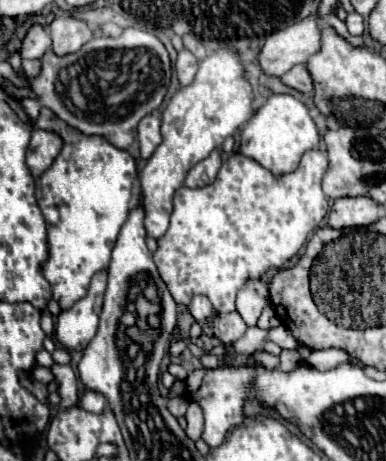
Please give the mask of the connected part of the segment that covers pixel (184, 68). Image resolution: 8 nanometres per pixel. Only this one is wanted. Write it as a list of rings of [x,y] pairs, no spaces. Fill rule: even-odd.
[[[188,50],[178,52],[178,60],[176,60],[176,72],[178,72],[180,86],[188,86],[188,84],[194,80],[196,70],[198,70],[198,60],[194,58],[194,54],[192,54],[192,52],[188,52]]]

